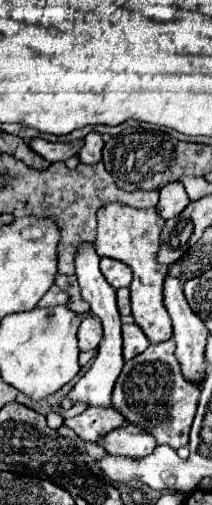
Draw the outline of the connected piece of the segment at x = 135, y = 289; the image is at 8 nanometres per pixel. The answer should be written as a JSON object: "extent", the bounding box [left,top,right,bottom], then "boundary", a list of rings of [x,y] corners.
{"extent":[95,204,173,344],"boundary":[[[107,204],[97,212],[97,240],[95,250],[100,257],[115,258],[131,266],[133,284],[130,284],[131,312],[135,324],[145,332],[151,344],[165,342],[173,336],[171,318],[163,308],[163,278],[167,276],[167,268],[157,264],[159,250],[159,234],[163,228],[163,218],[157,216],[155,208],[137,210],[125,204]]]}

